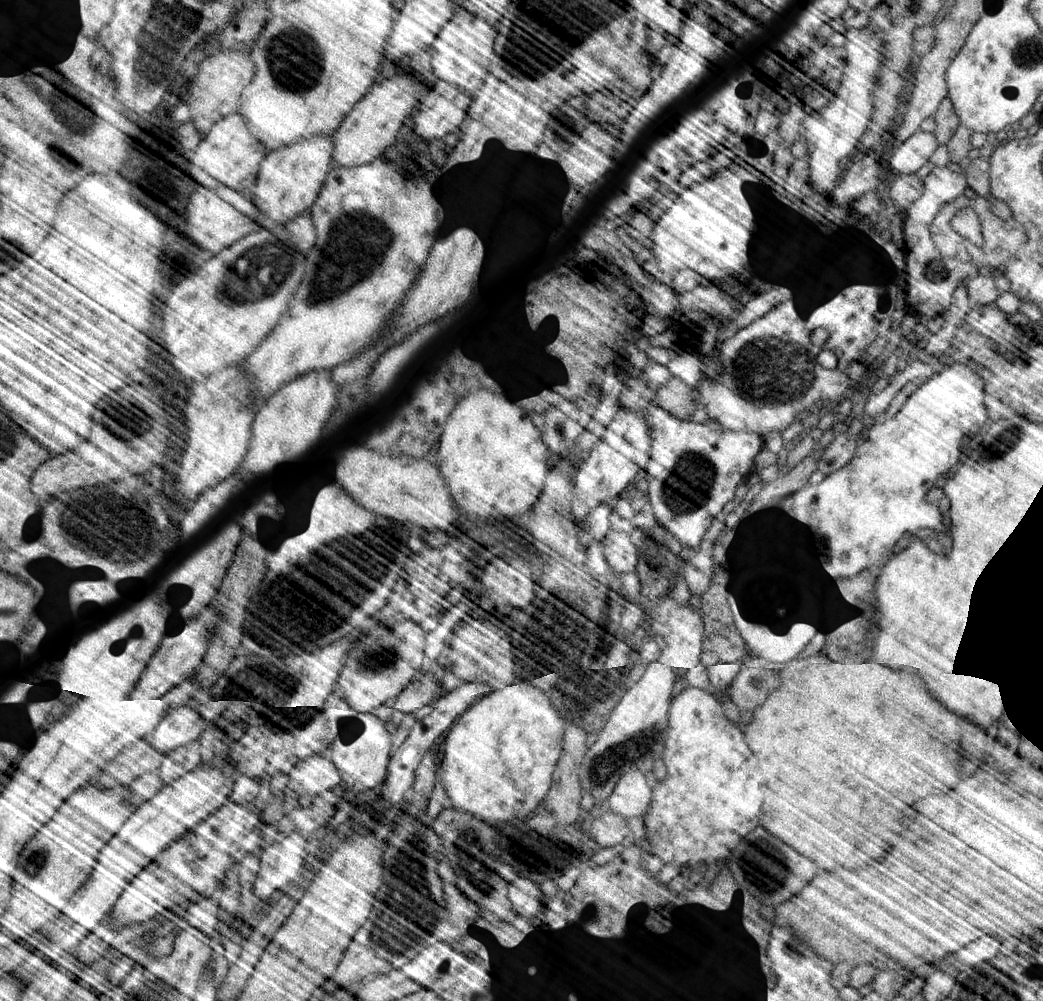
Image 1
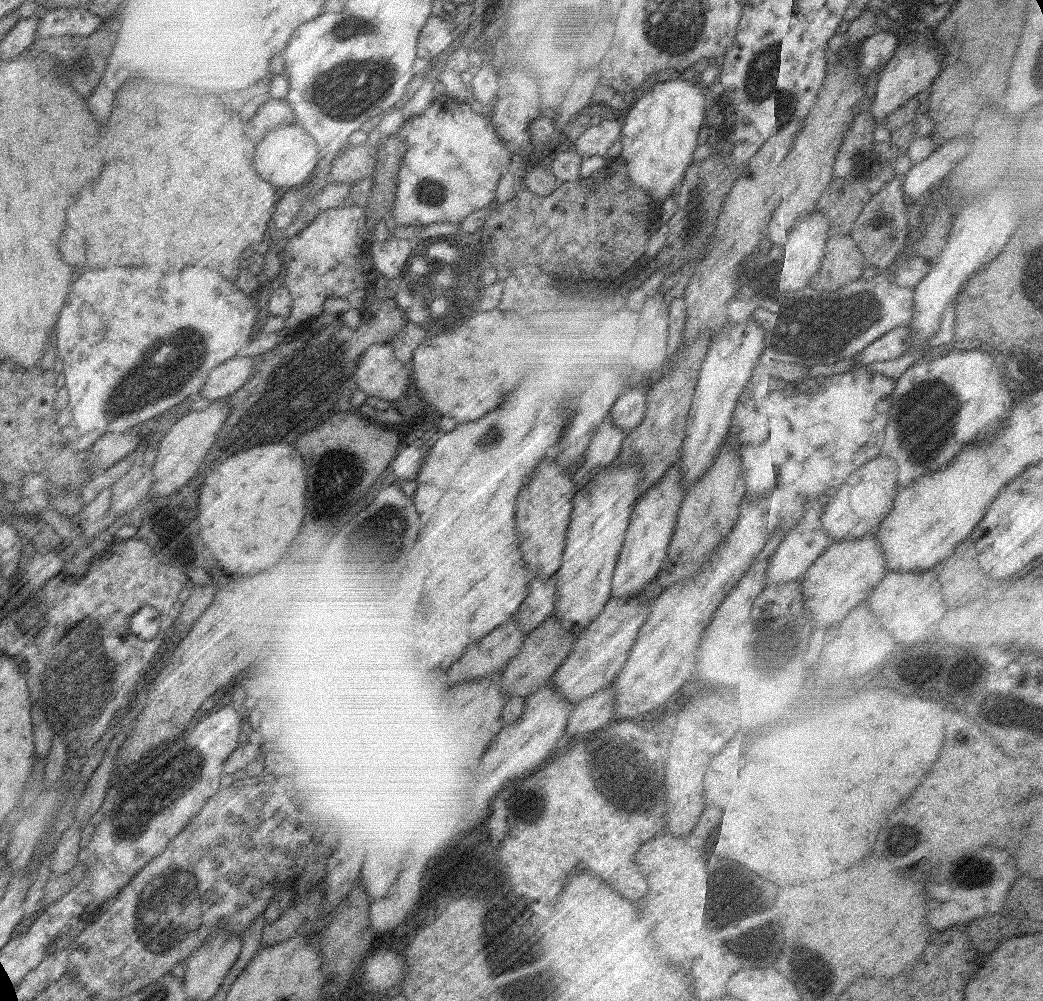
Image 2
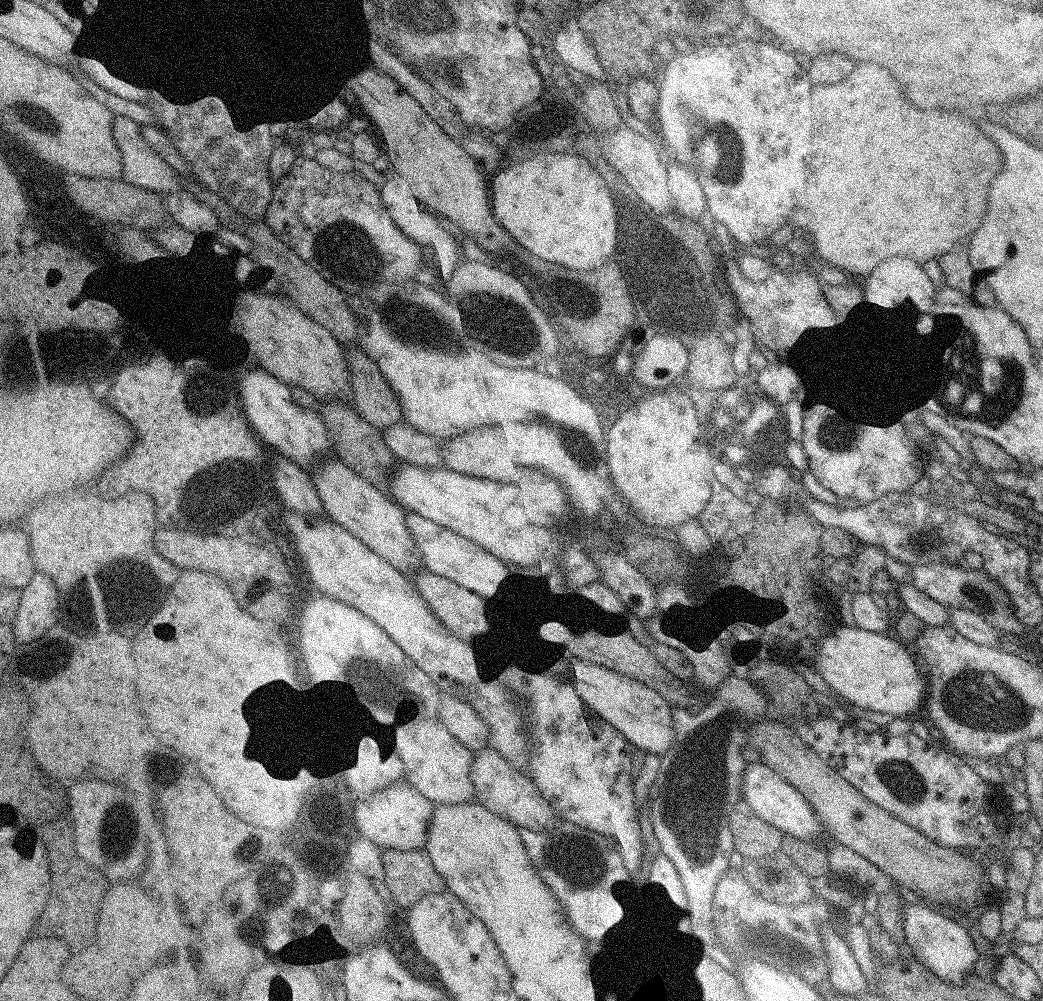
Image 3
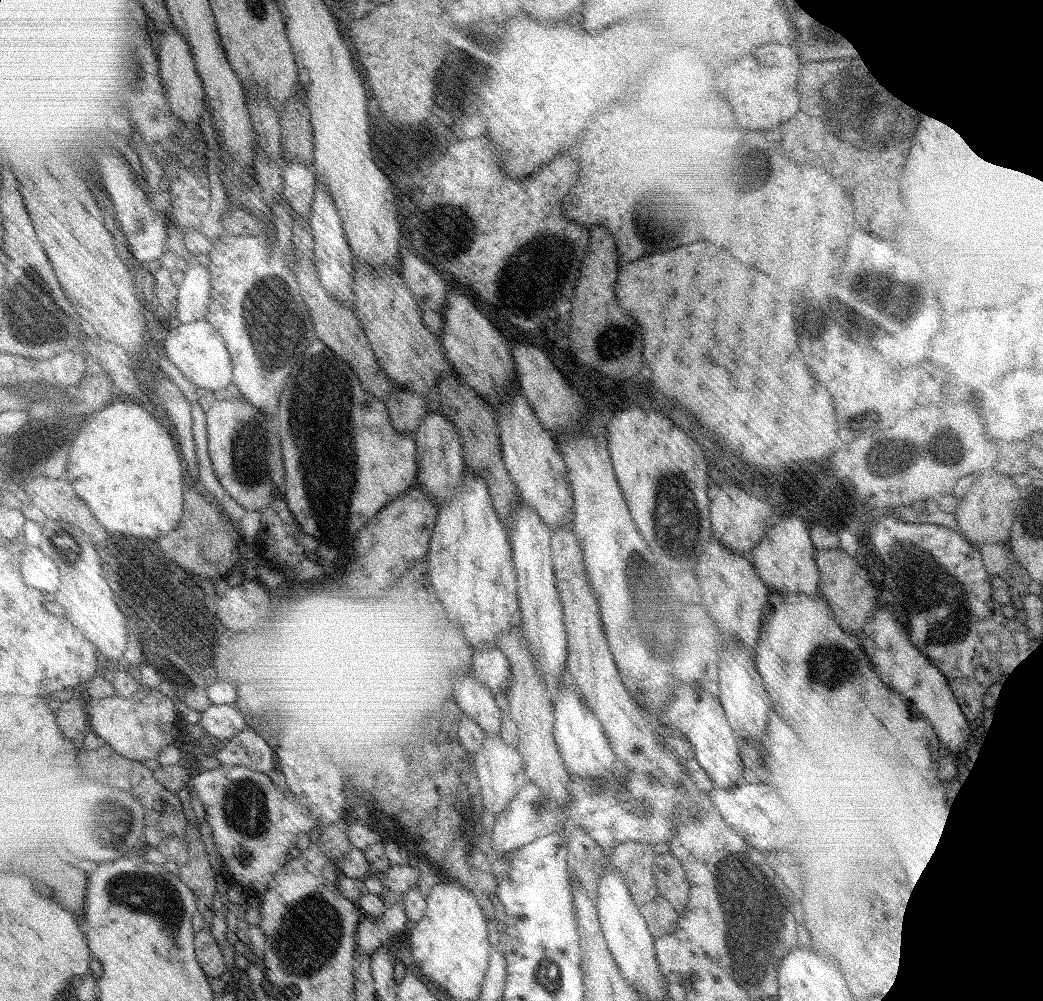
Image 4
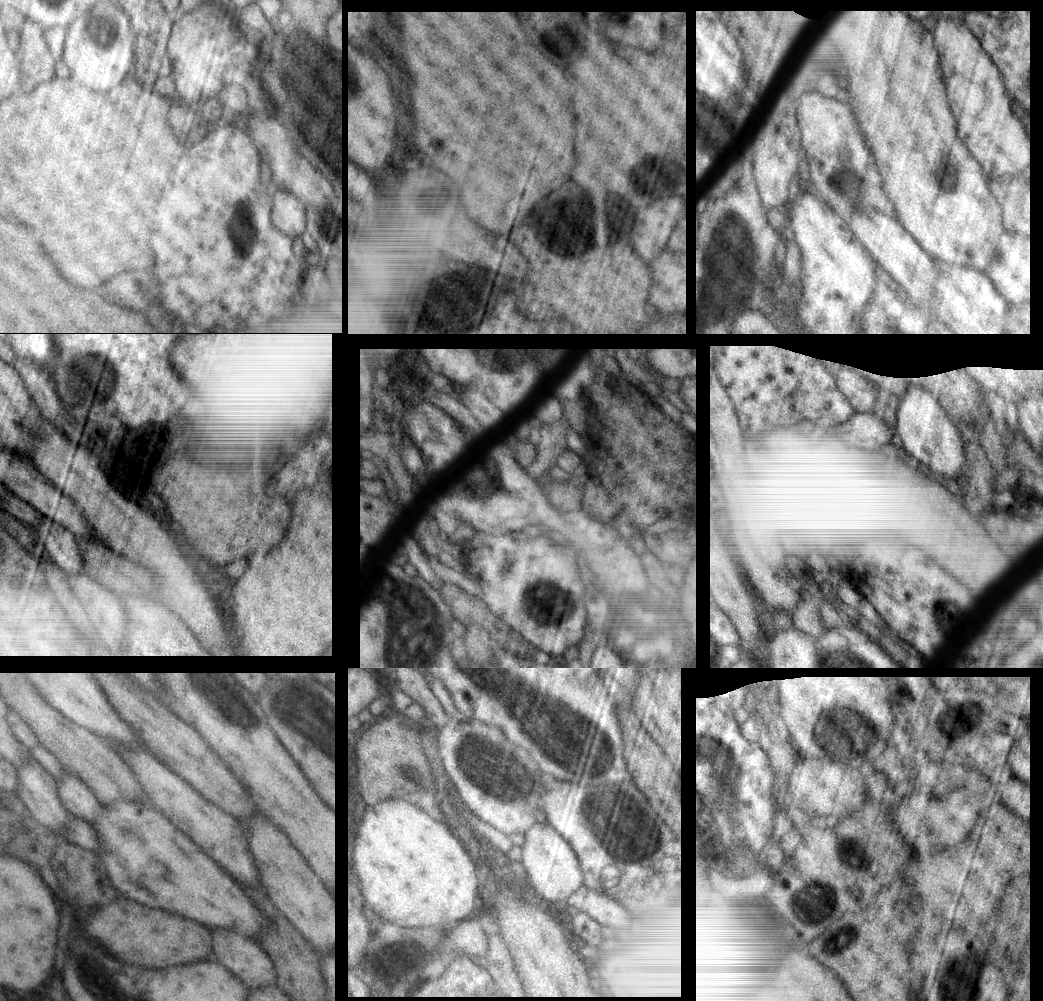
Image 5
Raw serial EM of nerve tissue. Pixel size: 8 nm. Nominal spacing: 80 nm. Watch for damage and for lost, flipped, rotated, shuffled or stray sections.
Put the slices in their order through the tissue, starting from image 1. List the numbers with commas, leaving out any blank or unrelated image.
1, 4, 5, 3, 2

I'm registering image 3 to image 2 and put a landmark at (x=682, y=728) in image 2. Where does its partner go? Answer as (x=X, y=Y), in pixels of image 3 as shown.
(x=256, y=559)

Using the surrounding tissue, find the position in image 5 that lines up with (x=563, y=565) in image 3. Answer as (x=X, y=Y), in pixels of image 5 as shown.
(x=122, y=853)

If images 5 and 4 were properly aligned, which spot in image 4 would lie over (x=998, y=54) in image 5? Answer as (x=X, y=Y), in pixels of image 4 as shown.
(x=955, y=675)

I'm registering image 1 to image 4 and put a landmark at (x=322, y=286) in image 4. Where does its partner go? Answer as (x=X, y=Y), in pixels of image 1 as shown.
(x=189, y=672)

